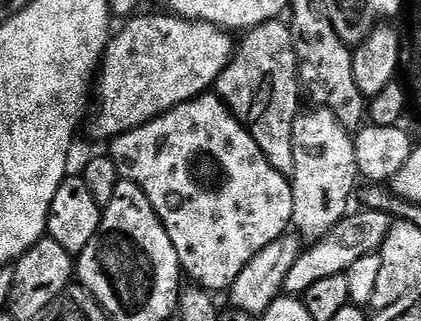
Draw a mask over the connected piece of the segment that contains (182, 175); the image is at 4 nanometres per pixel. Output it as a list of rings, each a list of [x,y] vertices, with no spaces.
[[[216,94],[197,96],[193,100],[183,102],[162,116],[156,116],[153,120],[147,121],[137,129],[113,138],[109,146],[108,155],[112,156],[119,174],[124,179],[135,182],[135,186],[139,186],[139,190],[147,194],[155,214],[161,219],[161,225],[165,227],[171,238],[171,246],[175,246],[175,254],[179,254],[182,273],[188,279],[190,276],[193,279],[190,281],[198,288],[205,288],[214,294],[224,293],[235,282],[235,278],[239,278],[243,266],[247,266],[247,262],[251,262],[251,258],[255,258],[255,254],[259,254],[263,246],[271,246],[275,238],[286,235],[290,231],[293,222],[293,186],[290,177],[279,174],[279,170],[275,170],[275,166],[267,162],[263,150],[255,146],[255,138],[251,138],[248,130],[236,120],[231,109]]]

